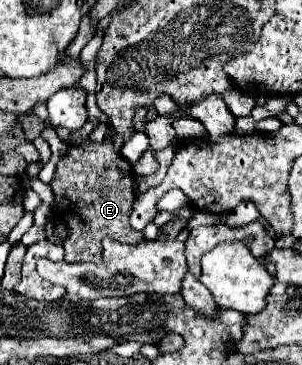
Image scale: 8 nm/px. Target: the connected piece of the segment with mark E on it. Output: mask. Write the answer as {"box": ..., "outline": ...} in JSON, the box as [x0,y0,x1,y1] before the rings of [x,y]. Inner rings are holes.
{"box":[50,126,144,262],"outline":[[[110,126],[104,142],[86,140],[84,144],[74,146],[74,152],[66,152],[66,156],[58,162],[56,178],[50,186],[58,198],[70,200],[58,202],[56,210],[60,214],[54,214],[68,226],[68,236],[62,242],[66,248],[66,262],[100,262],[104,236],[126,244],[144,242],[144,232],[134,232],[134,228],[130,228],[130,208],[136,200],[134,170],[132,164],[116,150],[112,142],[114,132],[116,130]],[[64,210],[72,210],[72,214],[62,214]]]}

